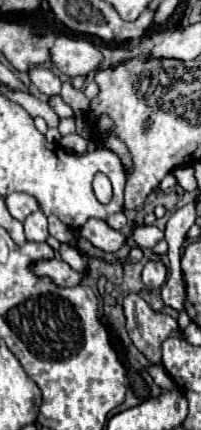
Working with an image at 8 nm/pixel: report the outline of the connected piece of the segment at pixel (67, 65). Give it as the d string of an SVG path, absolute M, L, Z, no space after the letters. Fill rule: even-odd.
M57 36L49 52L51 52L51 64L69 78L85 76L97 70L103 60L101 52L89 40L83 38Z

